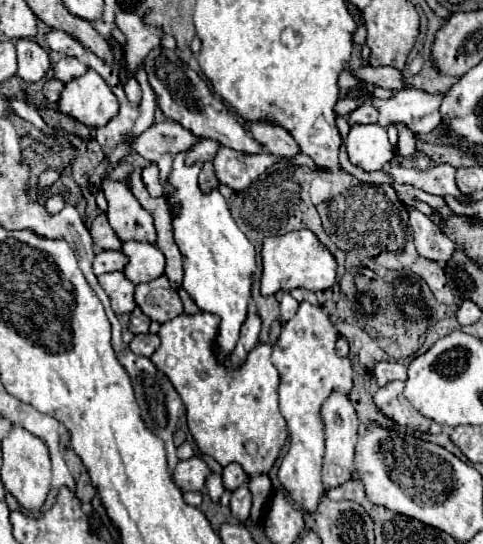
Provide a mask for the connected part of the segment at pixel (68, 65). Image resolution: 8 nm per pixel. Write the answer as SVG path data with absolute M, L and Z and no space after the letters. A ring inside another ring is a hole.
M63 57L53 65L53 77L57 81L63 81L63 83L67 83L75 77L81 77L85 71L87 71L87 65L83 65L75 57Z

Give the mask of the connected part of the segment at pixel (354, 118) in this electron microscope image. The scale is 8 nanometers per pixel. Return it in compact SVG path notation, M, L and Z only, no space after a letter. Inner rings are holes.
M369 103L357 107L353 113L349 113L349 127L357 125L357 123L377 123L377 111L375 107L371 107Z

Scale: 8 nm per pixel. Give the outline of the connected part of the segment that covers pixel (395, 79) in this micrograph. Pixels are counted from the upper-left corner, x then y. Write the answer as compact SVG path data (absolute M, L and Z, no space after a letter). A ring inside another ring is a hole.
M363 65L363 67L353 71L353 77L361 79L365 83L373 83L373 85L383 87L383 89L393 89L393 91L399 91L399 89L405 87L401 73L397 69L393 69L393 67Z

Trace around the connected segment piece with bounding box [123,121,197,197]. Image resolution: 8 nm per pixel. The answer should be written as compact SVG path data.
M163 121L153 123L141 135L123 137L123 143L127 143L133 153L139 153L141 157L157 163L165 193L169 197L169 193L173 193L173 185L169 185L169 169L173 157L197 143L197 137L191 131L183 129L177 121Z

